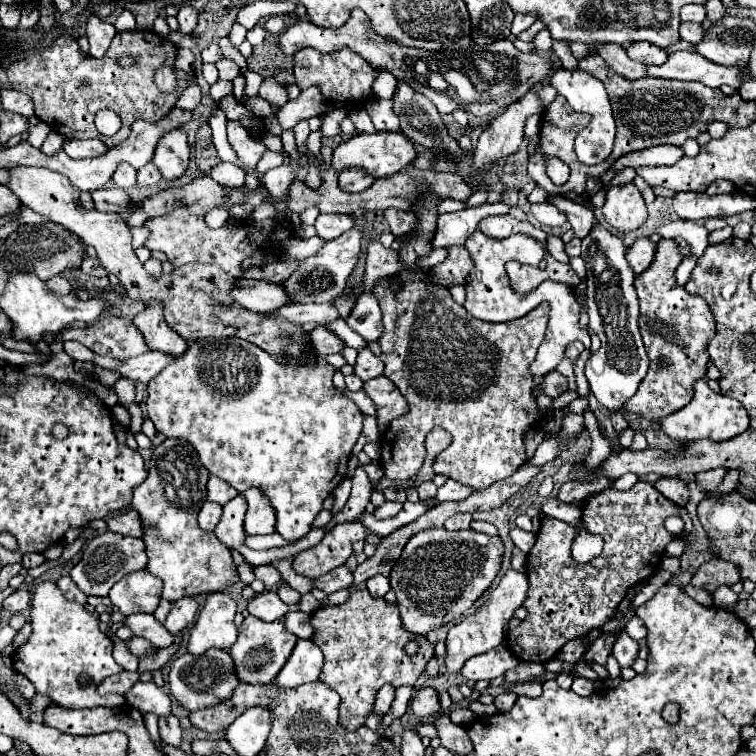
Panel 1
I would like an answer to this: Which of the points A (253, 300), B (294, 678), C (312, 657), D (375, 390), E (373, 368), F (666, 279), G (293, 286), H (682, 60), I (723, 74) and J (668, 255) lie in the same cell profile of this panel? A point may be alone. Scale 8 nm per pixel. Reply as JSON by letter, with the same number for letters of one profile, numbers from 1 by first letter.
{"A":1,"B":2,"C":2,"D":3,"E":4,"F":5,"G":6,"H":7,"I":7,"J":5}

